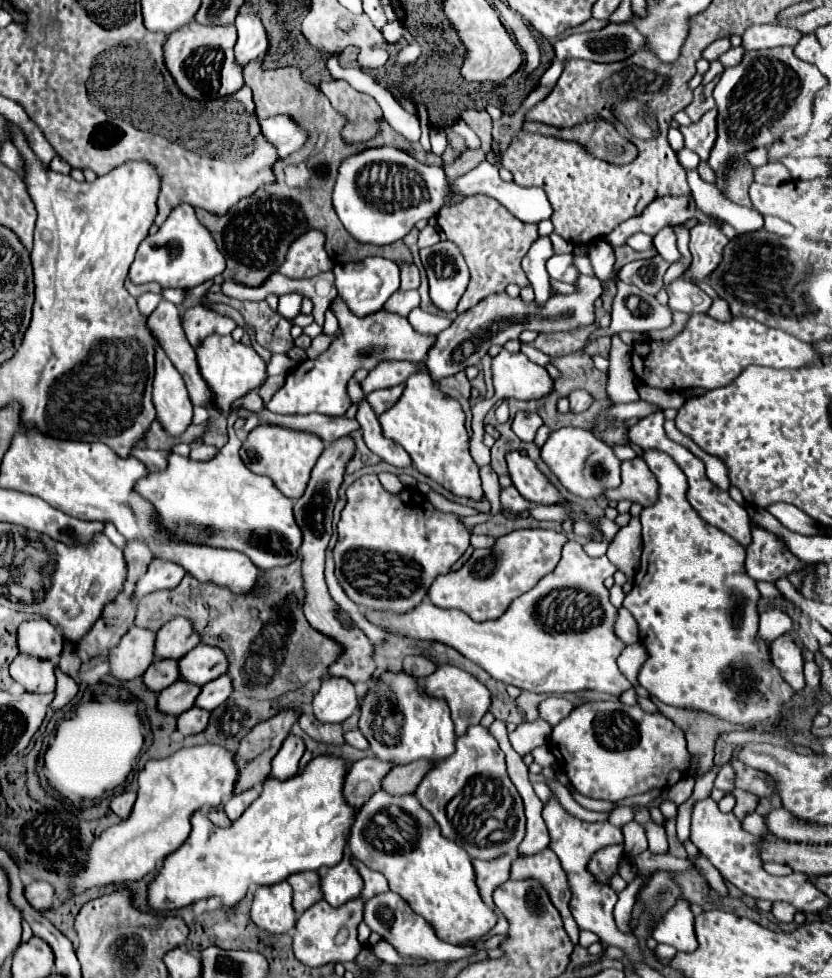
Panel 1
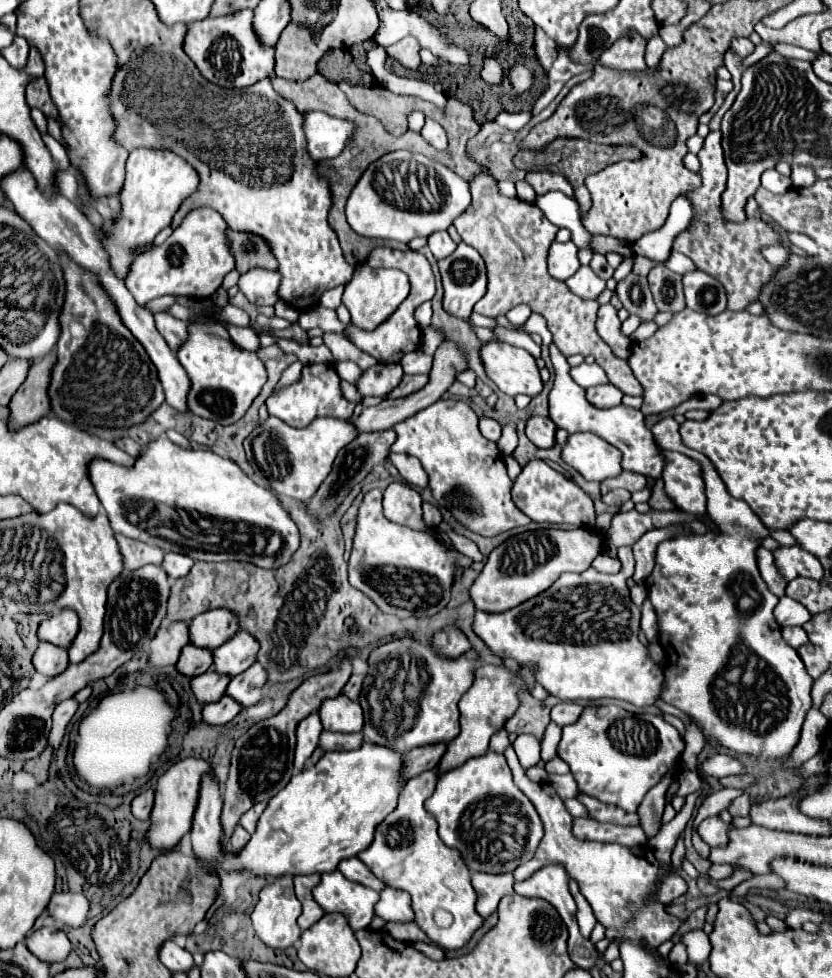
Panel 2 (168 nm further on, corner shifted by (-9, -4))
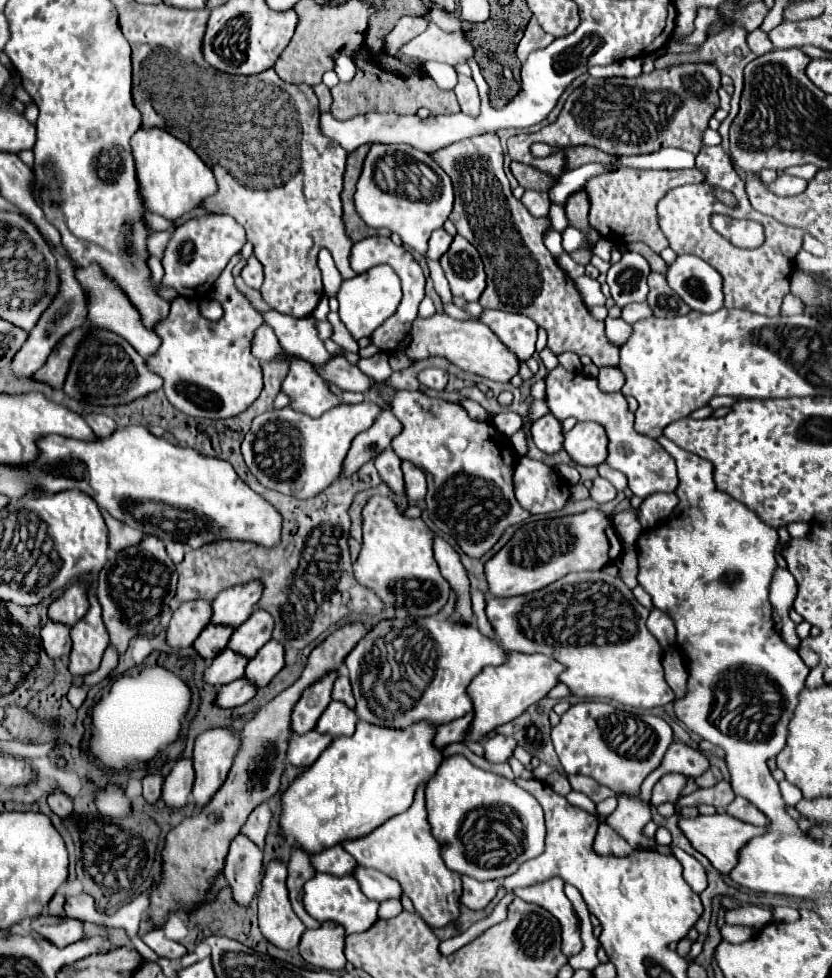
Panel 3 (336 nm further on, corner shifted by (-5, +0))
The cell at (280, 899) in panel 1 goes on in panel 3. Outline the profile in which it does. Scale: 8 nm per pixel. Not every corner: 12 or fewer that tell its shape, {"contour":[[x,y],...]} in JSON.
{"contour":[[271,859],[259,891],[259,929],[289,951],[305,933],[291,909],[287,863]]}

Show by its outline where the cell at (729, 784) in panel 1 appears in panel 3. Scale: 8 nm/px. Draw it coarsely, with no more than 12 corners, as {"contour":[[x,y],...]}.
{"contour":[[669,773],[653,787],[651,805],[675,803],[685,777]]}

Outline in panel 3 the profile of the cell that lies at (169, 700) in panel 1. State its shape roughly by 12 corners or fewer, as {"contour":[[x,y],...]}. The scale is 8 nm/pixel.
{"contour":[[225,649],[207,667],[205,683],[243,677],[249,659]]}

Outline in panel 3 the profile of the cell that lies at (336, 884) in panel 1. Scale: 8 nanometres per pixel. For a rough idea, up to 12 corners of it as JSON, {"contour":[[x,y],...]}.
{"contour":[[317,873],[305,883],[303,907],[347,935],[379,919],[353,875]]}

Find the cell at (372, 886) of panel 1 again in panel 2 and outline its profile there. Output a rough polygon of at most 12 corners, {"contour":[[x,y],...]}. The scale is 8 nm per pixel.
{"contour":[[357,857],[337,867],[347,879],[383,891],[377,879]]}

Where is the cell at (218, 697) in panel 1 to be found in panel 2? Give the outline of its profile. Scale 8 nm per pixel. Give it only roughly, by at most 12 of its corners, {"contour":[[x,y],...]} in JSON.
{"contour":[[253,663],[227,685],[241,707],[261,699],[267,673]]}

